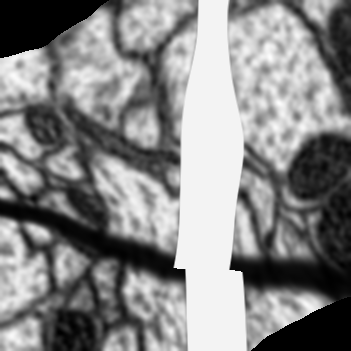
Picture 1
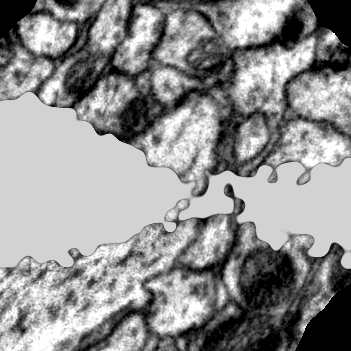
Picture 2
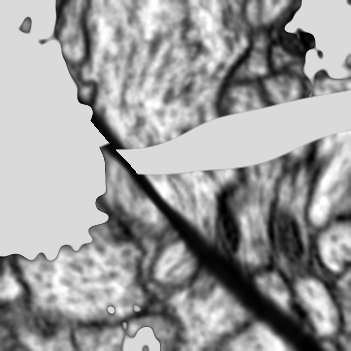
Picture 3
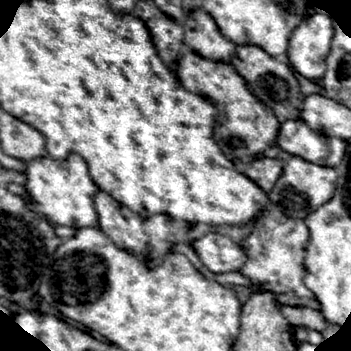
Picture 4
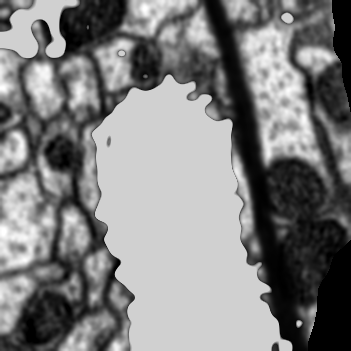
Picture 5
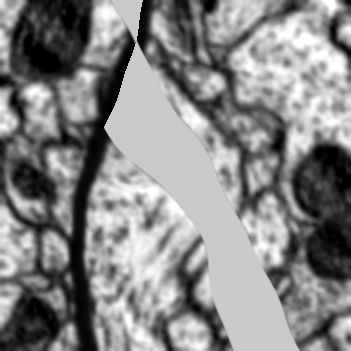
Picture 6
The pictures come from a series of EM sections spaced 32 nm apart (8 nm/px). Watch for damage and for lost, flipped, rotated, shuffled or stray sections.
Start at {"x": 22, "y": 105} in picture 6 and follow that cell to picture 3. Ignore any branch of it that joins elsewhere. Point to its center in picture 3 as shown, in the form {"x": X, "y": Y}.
{"x": 272, "y": 291}

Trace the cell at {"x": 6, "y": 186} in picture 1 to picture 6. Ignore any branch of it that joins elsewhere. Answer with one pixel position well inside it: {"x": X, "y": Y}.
{"x": 3, "y": 119}

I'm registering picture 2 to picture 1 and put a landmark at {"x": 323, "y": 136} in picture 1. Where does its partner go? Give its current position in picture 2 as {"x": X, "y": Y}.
{"x": 284, "y": 256}

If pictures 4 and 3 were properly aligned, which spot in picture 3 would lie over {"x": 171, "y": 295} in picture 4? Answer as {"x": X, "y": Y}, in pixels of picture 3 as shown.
{"x": 94, "y": 261}

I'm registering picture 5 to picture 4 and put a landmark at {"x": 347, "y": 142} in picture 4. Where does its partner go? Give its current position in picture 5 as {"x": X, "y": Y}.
{"x": 55, "y": 63}

